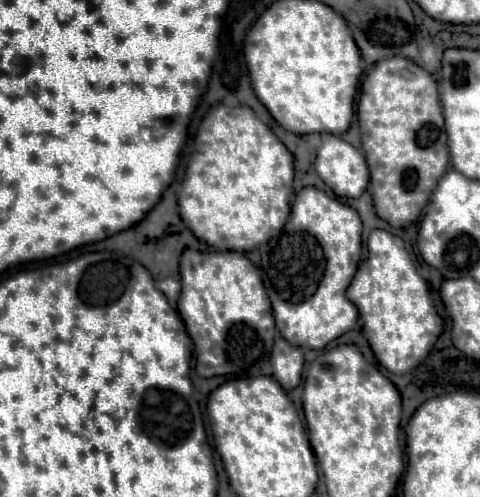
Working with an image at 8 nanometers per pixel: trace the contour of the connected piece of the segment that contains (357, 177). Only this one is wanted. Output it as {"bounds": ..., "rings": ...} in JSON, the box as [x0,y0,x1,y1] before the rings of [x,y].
{"bounds":[314,135,370,197],"rings":[[[322,135],[314,167],[338,197],[360,197],[370,179],[364,155],[338,135]]]}

